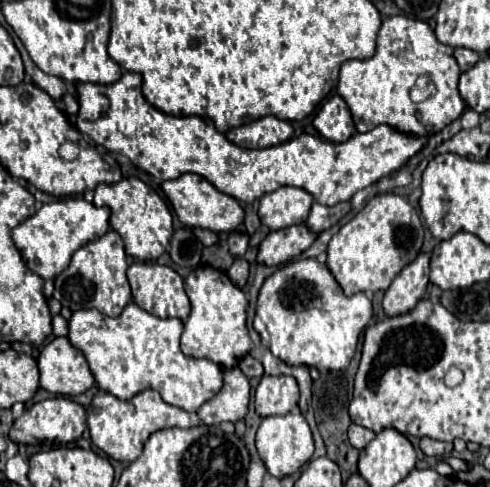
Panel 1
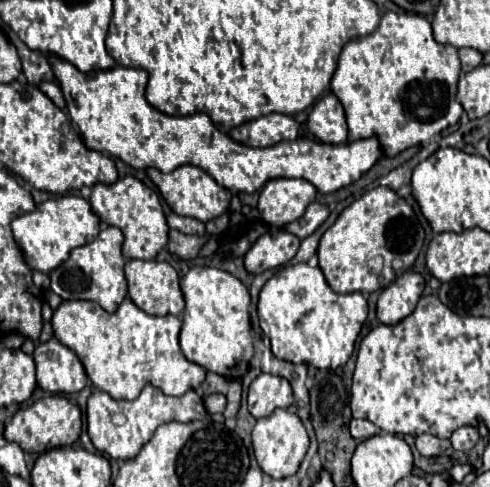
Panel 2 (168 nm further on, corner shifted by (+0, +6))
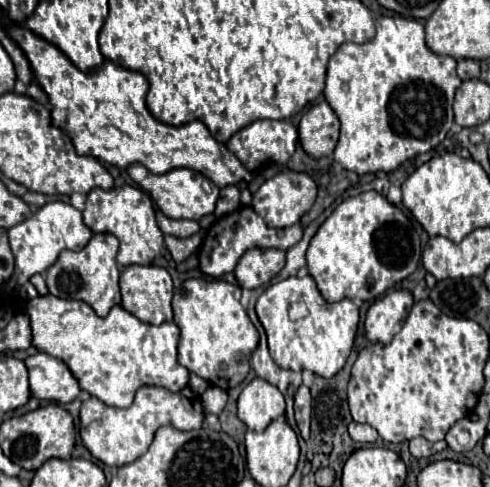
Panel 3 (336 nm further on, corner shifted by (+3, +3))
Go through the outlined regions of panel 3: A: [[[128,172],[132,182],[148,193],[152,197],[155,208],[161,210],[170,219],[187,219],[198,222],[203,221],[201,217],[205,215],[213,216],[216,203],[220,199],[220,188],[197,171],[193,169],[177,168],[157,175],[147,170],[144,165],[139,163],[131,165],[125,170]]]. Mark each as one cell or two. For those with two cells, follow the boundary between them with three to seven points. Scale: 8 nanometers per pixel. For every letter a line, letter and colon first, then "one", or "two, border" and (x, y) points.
A: one

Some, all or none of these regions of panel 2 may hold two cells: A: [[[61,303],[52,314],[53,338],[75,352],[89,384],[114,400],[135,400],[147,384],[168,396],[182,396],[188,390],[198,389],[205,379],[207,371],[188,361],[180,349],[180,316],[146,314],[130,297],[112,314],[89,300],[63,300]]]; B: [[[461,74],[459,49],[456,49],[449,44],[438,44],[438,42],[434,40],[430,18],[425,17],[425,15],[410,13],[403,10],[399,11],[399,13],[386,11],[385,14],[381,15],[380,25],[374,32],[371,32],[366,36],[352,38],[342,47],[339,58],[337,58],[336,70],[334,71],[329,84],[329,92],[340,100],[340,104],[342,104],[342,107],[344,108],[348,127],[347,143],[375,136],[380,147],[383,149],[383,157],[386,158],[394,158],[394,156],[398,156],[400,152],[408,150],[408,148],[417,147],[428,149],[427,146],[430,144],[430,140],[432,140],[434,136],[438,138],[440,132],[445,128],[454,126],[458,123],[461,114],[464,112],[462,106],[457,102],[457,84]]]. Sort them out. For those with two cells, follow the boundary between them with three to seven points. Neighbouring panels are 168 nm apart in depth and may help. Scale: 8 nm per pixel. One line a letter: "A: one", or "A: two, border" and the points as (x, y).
A: one
B: one

